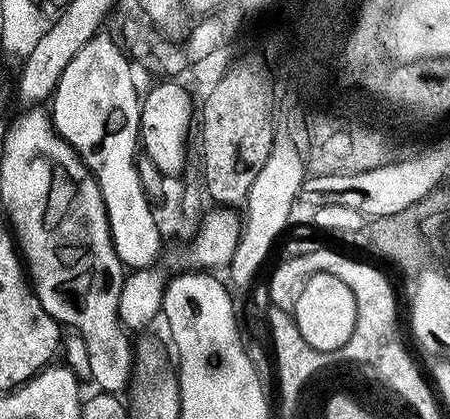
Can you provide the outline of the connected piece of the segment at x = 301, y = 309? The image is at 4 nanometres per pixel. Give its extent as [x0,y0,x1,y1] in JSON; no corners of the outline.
[291,273,357,352]

